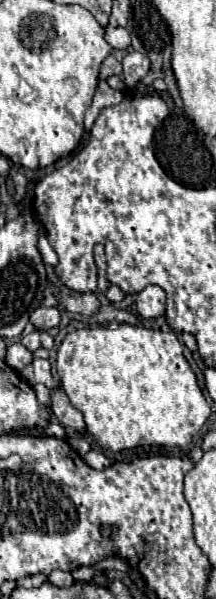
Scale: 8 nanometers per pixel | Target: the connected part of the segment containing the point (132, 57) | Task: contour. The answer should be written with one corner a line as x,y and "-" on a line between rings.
129,51
121,61
123,75
125,75
125,79
131,79
131,81
139,81
141,77
145,77
149,71
149,65
151,65
149,59
137,51

